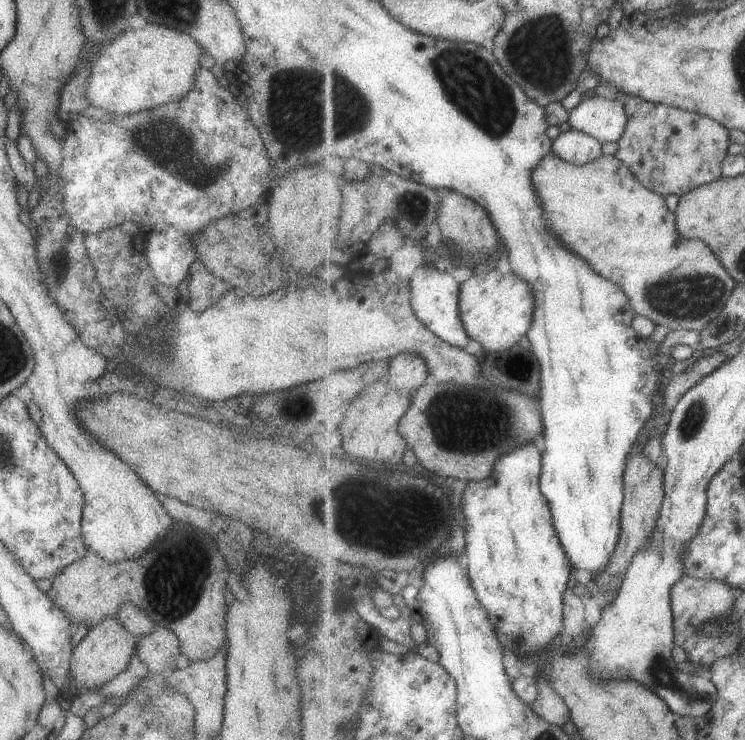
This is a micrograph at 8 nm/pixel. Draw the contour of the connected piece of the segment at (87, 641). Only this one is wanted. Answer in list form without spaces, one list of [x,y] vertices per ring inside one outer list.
[[[103,618],[99,624],[88,628],[83,638],[72,648],[68,676],[72,682],[80,682],[89,691],[98,691],[105,682],[127,668],[135,646],[135,637],[125,630],[117,618]]]

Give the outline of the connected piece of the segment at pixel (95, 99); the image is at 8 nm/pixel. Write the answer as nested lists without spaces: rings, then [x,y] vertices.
[[[146,23],[140,29],[128,29],[109,44],[102,46],[91,62],[85,88],[89,105],[107,113],[126,115],[157,108],[187,96],[199,70],[201,46],[175,28]]]

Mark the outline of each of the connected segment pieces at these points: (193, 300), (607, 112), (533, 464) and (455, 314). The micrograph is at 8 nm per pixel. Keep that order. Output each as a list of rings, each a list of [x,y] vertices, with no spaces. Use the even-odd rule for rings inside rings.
[[[201,258],[195,259],[189,265],[187,279],[185,279],[187,289],[187,306],[193,312],[201,312],[215,304],[230,287],[225,281],[215,278],[207,268],[205,268]]]
[[[588,97],[575,110],[568,112],[571,129],[594,136],[599,142],[618,142],[625,135],[629,117],[621,100],[605,97]]]
[[[535,444],[519,448],[501,456],[495,468],[495,476],[483,482],[471,482],[465,492],[465,516],[469,520],[467,532],[467,558],[469,578],[475,586],[479,602],[489,614],[498,638],[510,662],[529,658],[554,644],[561,634],[565,620],[565,592],[571,587],[571,564],[561,544],[553,522],[552,506],[539,488],[541,478],[541,454]]]
[[[429,263],[419,266],[417,272],[411,276],[411,304],[417,318],[451,346],[467,348],[473,342],[473,338],[469,336],[464,320],[461,320],[461,292],[462,284],[459,284],[456,273],[439,270]]]

